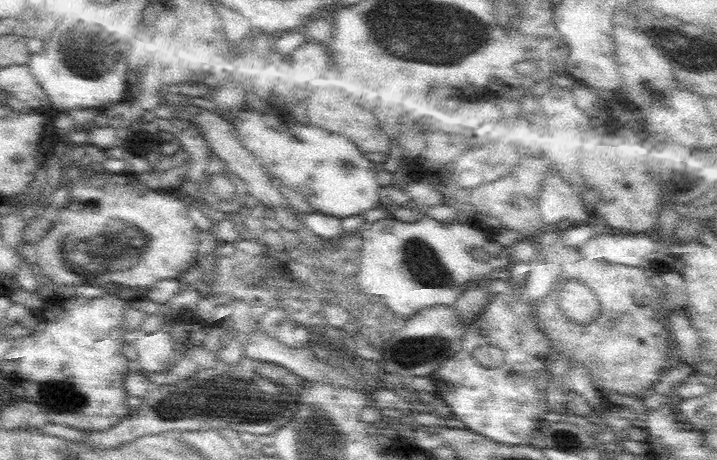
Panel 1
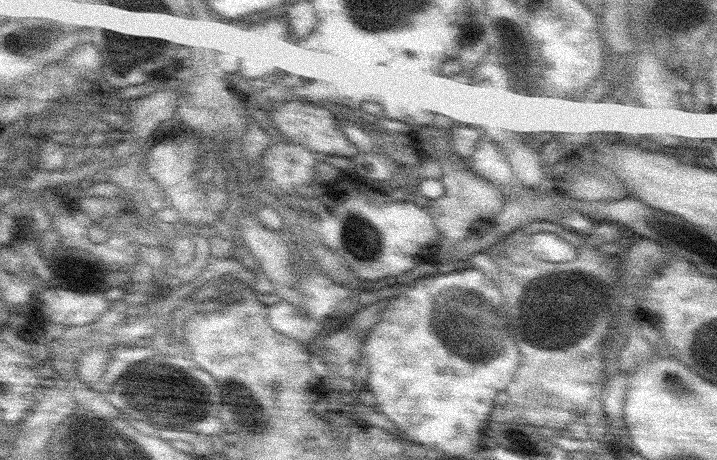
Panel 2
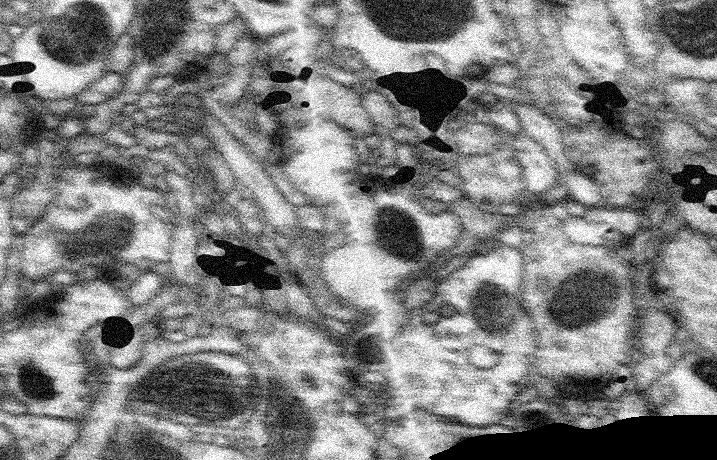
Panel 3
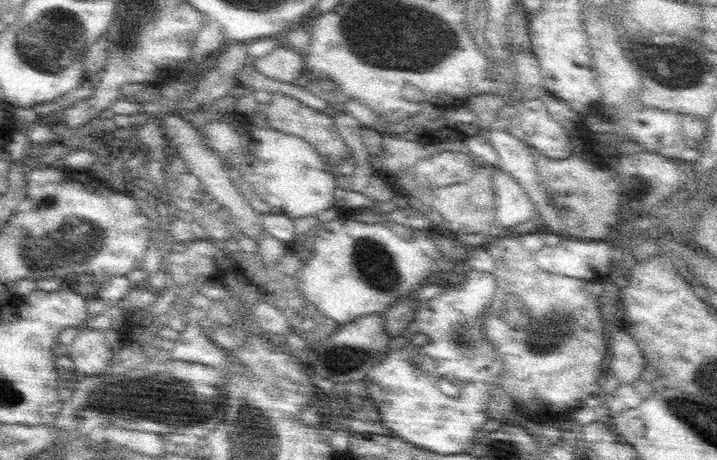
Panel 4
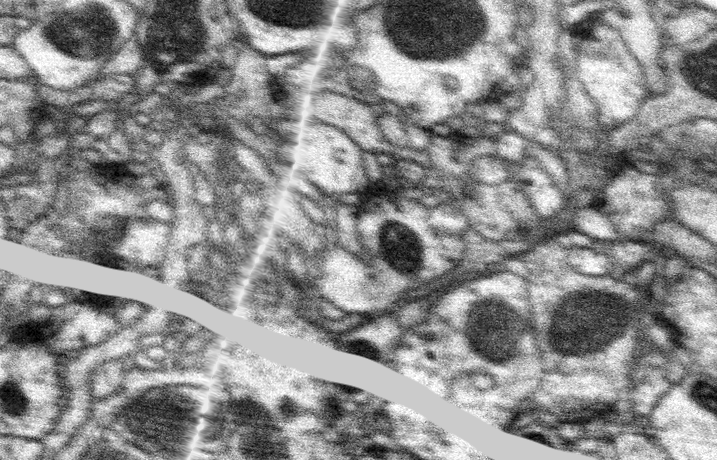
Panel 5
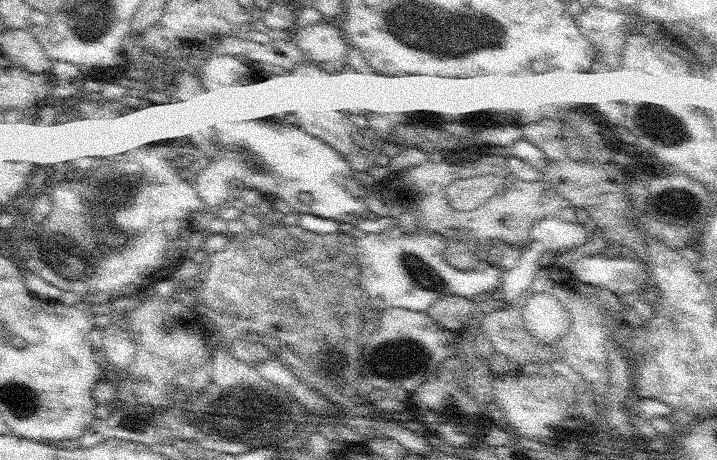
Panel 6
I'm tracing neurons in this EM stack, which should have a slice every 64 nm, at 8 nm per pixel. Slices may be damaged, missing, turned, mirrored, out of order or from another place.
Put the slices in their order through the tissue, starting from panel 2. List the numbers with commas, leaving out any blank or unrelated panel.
2, 5, 3, 4, 1, 6

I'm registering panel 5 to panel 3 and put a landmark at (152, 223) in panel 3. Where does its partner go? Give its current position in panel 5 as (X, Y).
(152, 222)

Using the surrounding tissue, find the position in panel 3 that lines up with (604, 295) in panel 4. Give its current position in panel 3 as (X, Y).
(633, 263)

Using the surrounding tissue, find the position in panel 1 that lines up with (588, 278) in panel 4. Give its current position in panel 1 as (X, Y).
(650, 267)

